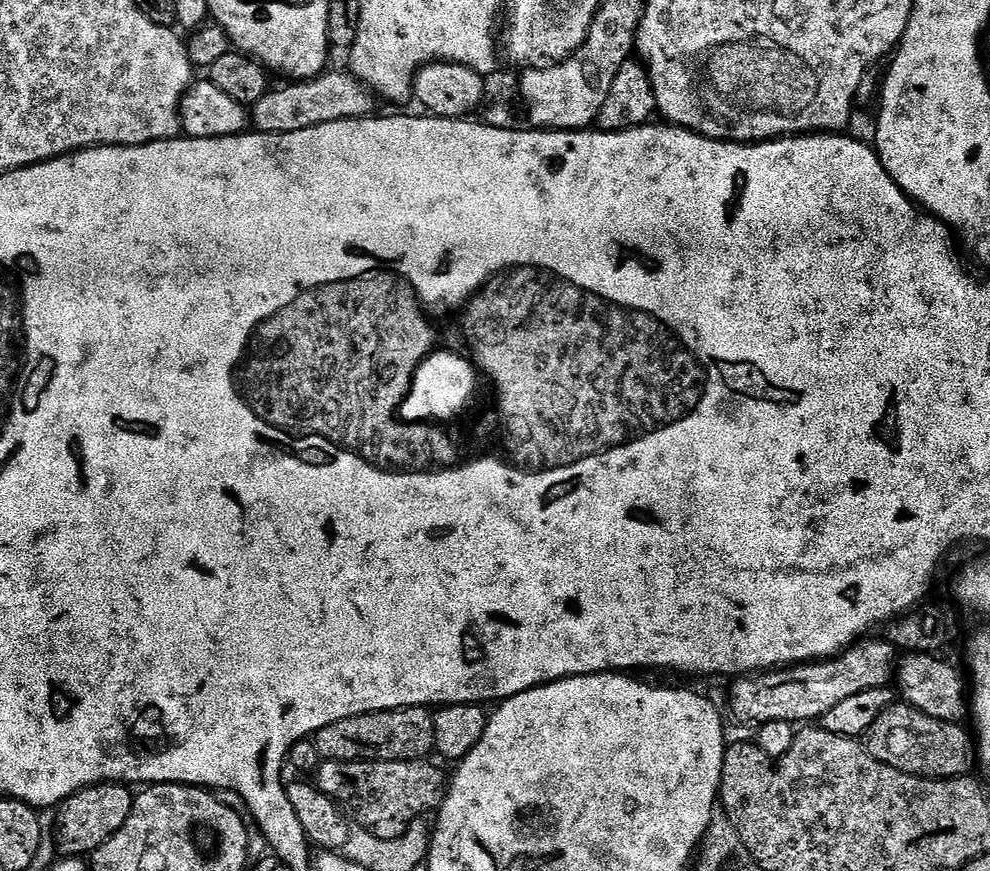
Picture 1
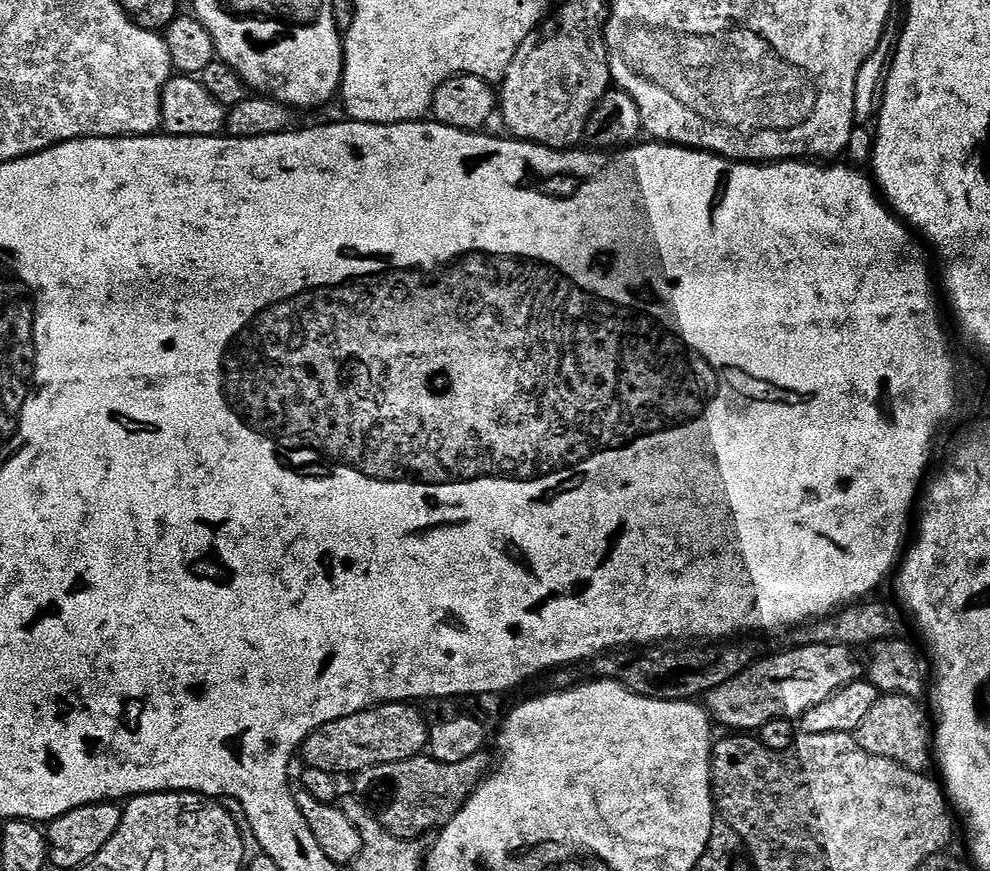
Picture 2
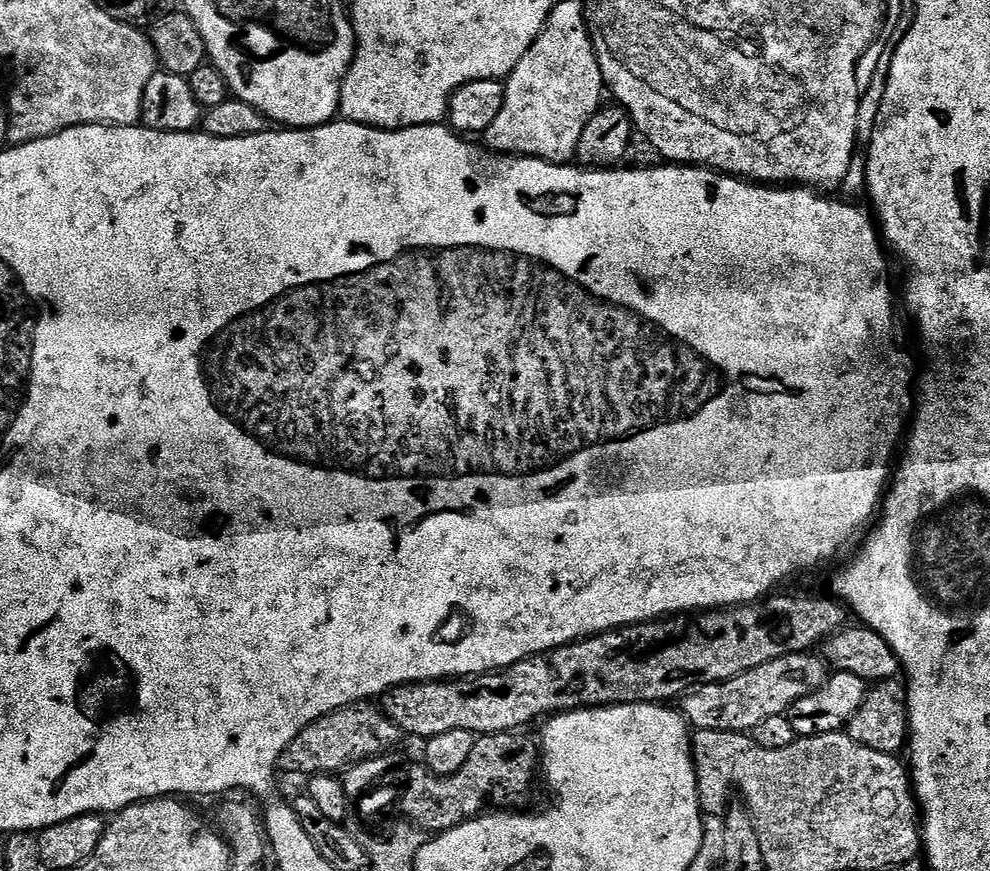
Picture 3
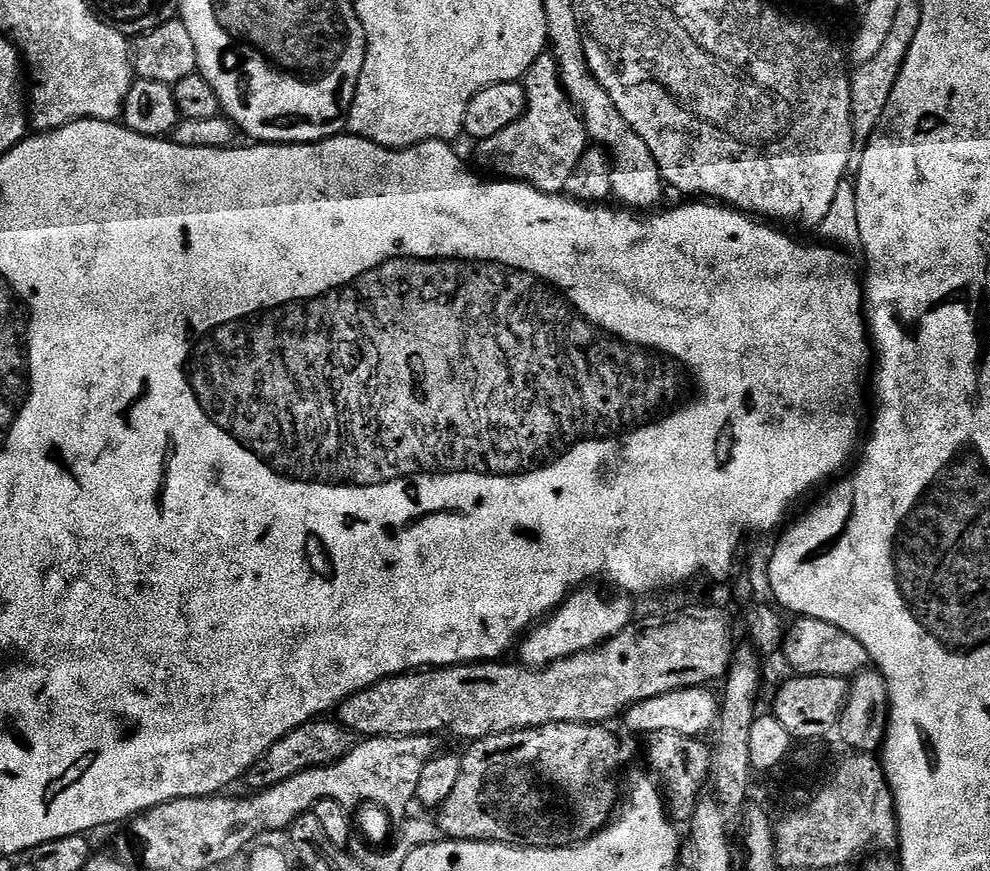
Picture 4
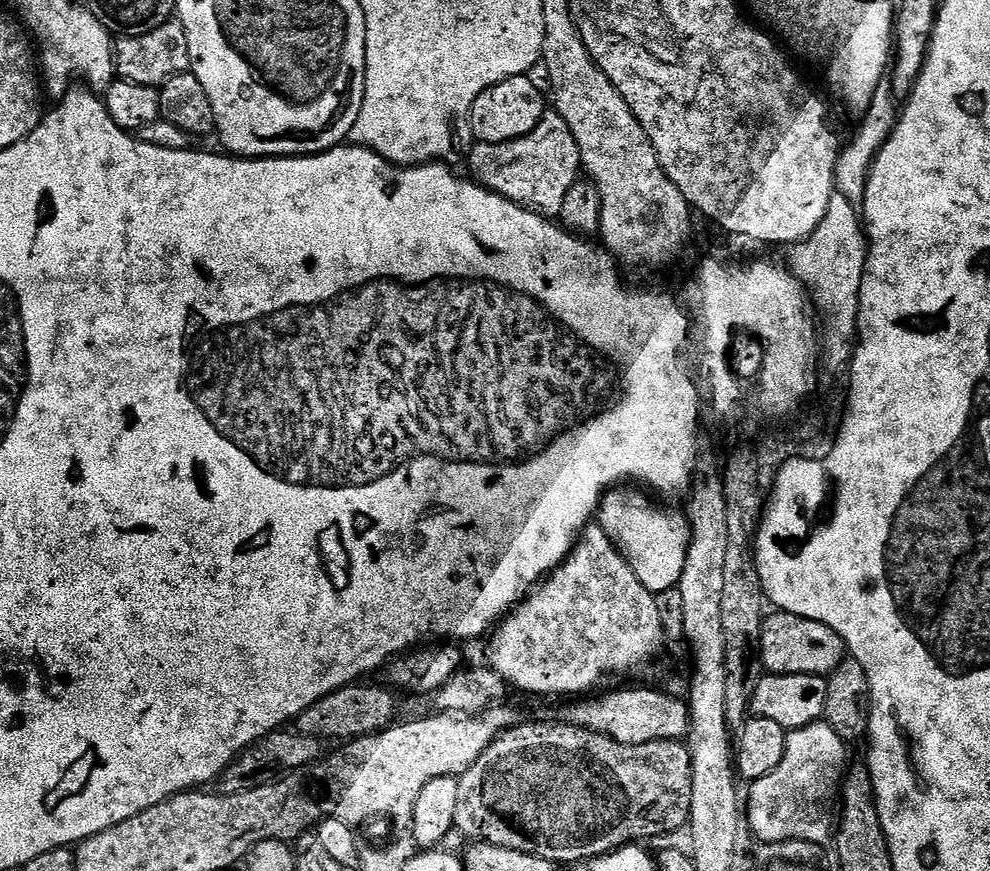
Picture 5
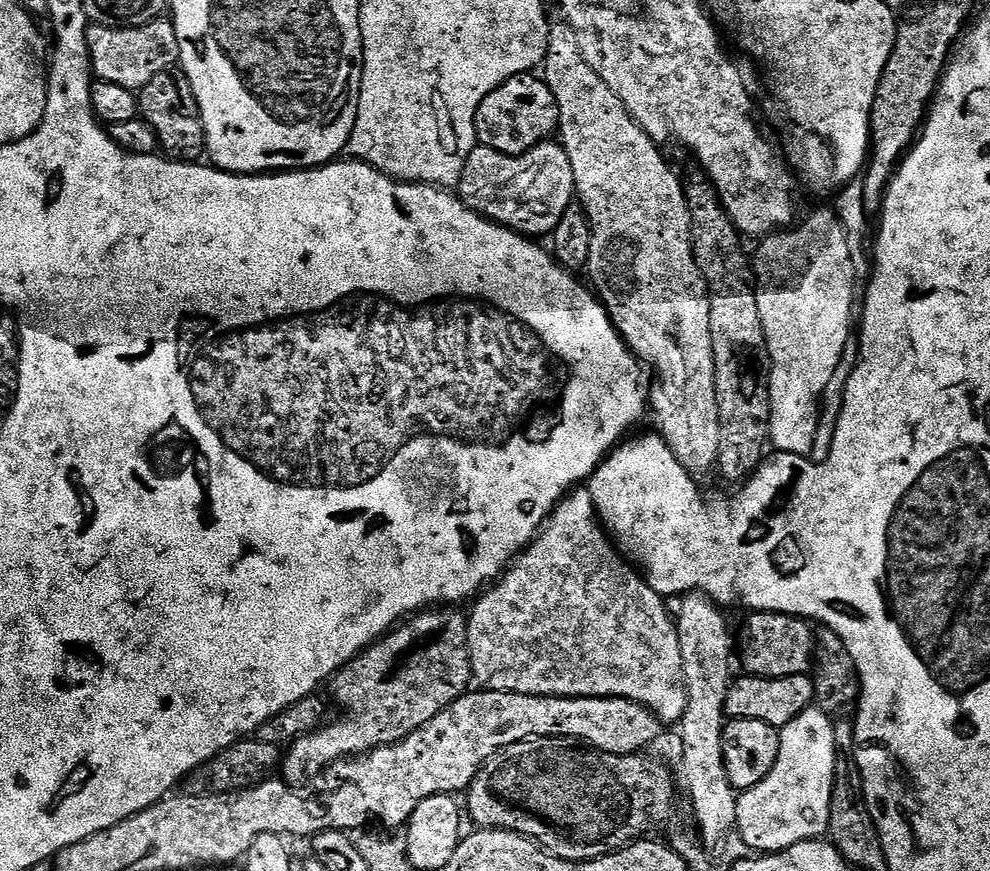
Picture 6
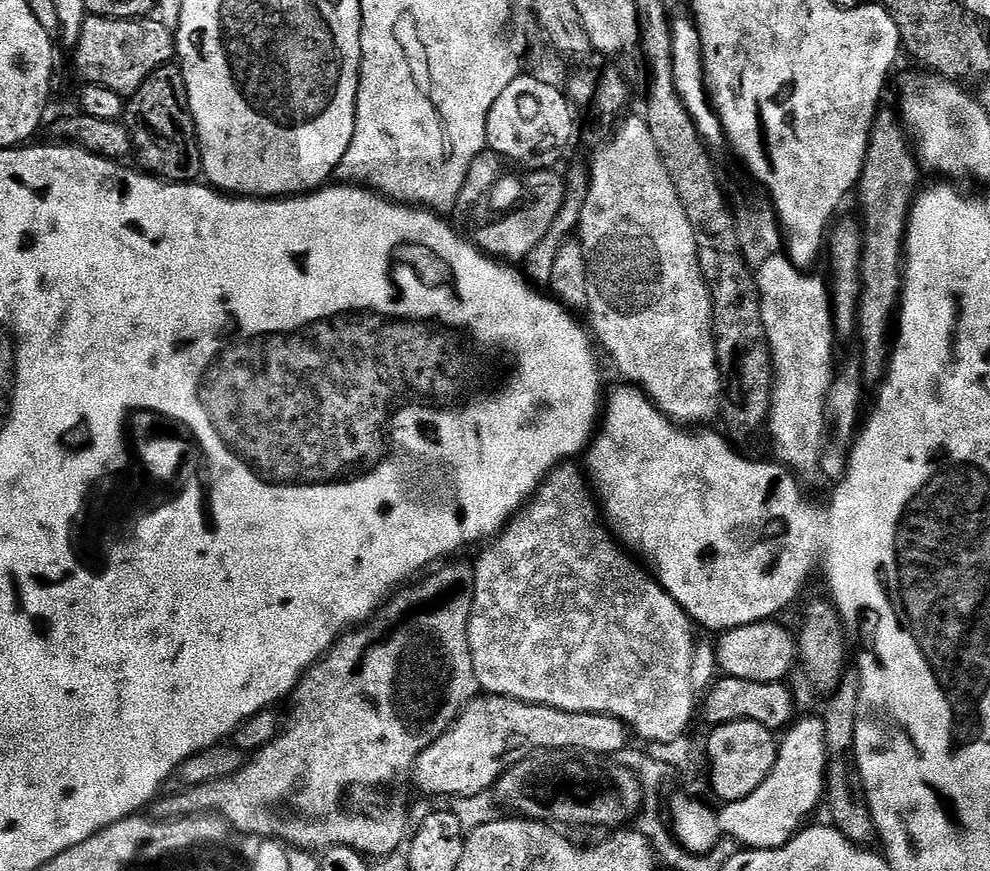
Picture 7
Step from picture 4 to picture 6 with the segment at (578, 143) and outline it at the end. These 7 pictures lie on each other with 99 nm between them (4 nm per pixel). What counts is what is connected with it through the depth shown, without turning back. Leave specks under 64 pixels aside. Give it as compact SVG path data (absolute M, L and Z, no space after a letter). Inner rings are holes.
M545 142L521 156L490 150L488 156L486 176L492 188L482 197L468 198L468 207L521 236L544 238L540 236L555 233L558 222L562 222L562 214L566 214L576 196L574 166L570 166L563 144Z

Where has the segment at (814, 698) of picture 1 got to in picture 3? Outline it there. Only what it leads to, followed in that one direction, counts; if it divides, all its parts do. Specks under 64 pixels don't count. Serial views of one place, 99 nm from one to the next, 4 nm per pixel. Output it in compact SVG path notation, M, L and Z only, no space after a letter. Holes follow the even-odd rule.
M812 652L790 654L786 658L766 662L766 666L758 666L746 674L738 674L721 684L693 688L683 697L682 715L696 730L748 734L756 729L758 722L766 722L766 718L791 713L793 706L802 698L817 692L828 681L829 675L829 665L819 655Z

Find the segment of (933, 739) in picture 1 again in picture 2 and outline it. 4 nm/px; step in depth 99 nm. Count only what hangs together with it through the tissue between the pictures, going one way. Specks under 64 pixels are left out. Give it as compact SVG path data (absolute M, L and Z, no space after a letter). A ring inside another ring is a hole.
M880 695L870 714L862 718L862 726L856 728L854 735L858 746L862 746L866 754L890 758L890 762L898 762L898 766L906 766L906 770L927 773L934 756L930 751L930 716L920 703L914 696Z

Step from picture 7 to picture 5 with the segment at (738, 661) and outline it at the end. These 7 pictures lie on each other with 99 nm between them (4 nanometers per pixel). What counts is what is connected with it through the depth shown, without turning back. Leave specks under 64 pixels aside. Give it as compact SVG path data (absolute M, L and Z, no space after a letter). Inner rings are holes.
M779 610L765 615L760 642L760 657L765 669L773 676L814 674L827 678L846 658L844 639L834 630L830 630L830 626Z

